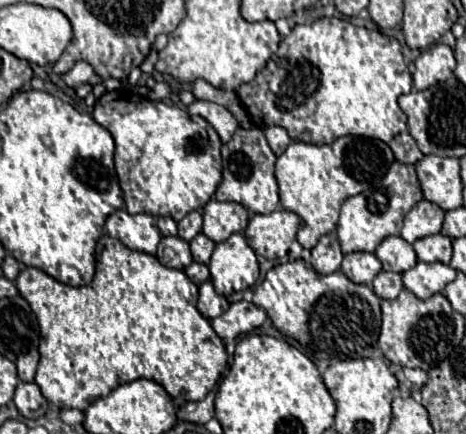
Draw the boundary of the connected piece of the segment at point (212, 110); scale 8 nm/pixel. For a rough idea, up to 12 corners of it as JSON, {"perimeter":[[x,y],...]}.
{"perimeter":[[196,100],[188,112],[208,120],[222,142],[238,128],[224,106]]}

